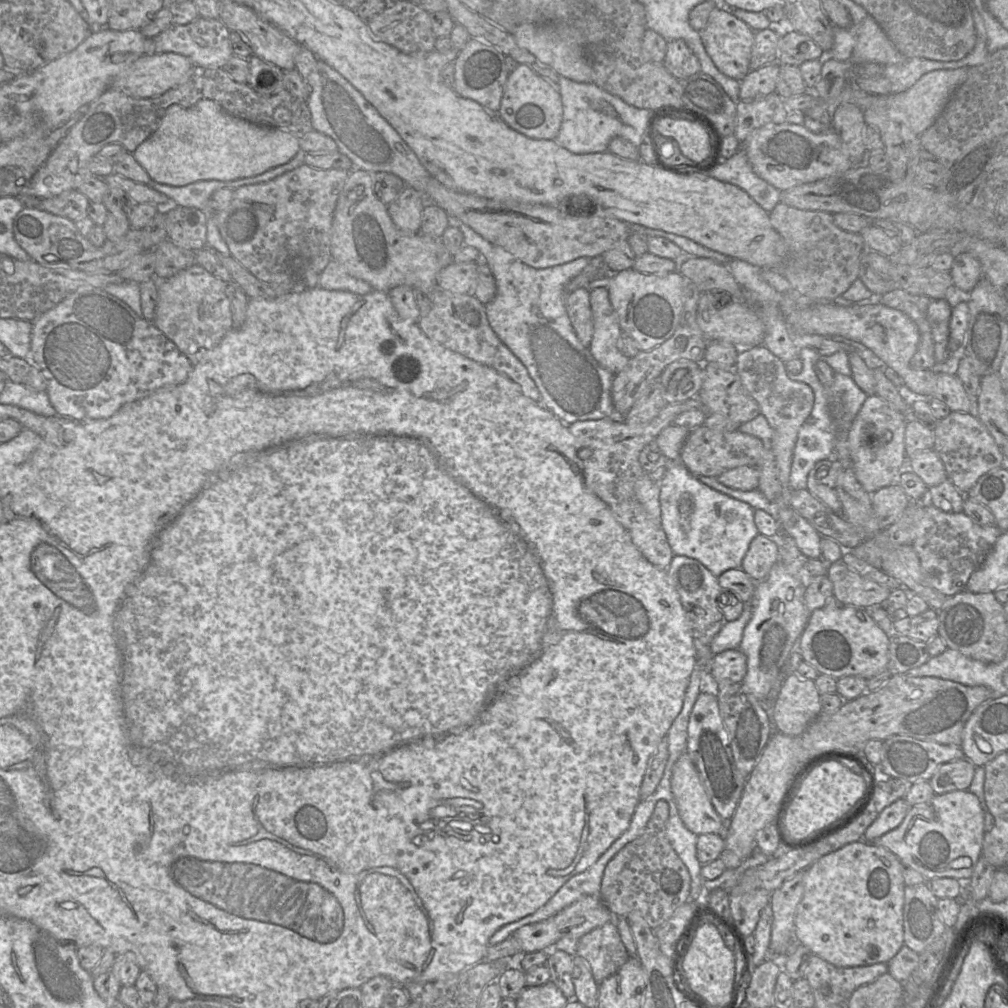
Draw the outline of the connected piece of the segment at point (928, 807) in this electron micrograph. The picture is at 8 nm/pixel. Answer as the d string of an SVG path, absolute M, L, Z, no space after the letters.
M969 790L935 794L928 802L911 806L901 824L873 841L907 862L927 880L950 877L969 880L982 852L984 813Z

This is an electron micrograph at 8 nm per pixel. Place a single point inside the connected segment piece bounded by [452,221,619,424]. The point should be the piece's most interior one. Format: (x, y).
(528, 314)

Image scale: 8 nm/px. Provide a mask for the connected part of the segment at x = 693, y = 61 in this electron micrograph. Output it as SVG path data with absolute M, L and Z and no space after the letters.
M682 39L668 42L663 65L677 79L701 72L699 59Z

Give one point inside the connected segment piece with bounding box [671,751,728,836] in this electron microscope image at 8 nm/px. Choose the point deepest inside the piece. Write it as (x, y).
(697, 813)

